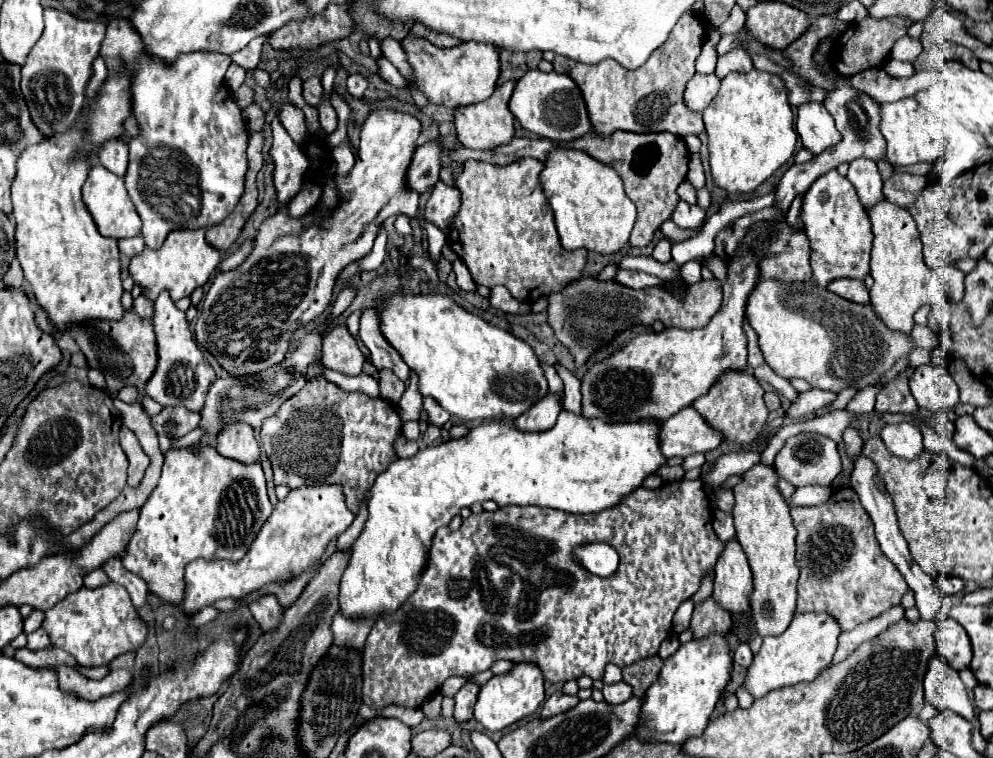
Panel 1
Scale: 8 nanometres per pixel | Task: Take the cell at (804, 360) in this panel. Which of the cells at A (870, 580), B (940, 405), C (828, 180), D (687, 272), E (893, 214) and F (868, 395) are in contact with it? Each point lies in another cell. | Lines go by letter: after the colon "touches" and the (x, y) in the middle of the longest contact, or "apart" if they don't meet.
A: apart
B: touches (922, 365)
C: touches (819, 284)
D: apart
E: touches (884, 322)
F: touches (866, 387)

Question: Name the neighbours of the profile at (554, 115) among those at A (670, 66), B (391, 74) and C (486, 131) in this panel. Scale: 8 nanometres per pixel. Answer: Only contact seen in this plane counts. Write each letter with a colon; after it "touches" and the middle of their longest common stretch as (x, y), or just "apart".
A: touches (580, 91)
B: apart
C: touches (510, 100)

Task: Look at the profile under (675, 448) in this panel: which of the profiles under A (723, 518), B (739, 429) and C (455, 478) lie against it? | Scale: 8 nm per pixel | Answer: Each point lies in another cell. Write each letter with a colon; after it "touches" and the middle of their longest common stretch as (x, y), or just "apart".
A: apart
B: touches (707, 423)
C: touches (658, 442)

